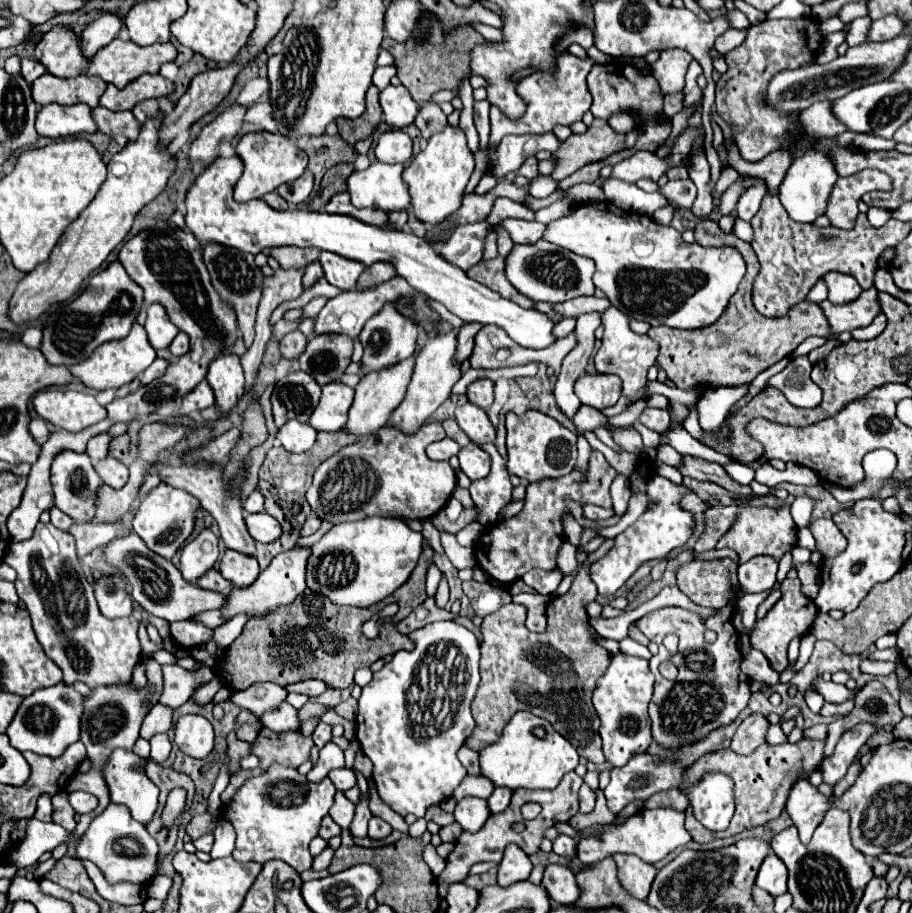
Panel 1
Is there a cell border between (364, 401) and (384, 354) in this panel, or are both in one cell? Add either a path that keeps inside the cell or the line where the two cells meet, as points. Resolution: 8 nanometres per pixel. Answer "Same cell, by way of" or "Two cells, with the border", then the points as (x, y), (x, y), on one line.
Two cells, with the border (361, 378), (371, 375), (373, 372), (384, 371), (387, 368), (394, 367), (395, 364), (402, 363), (403, 360), (415, 354)

